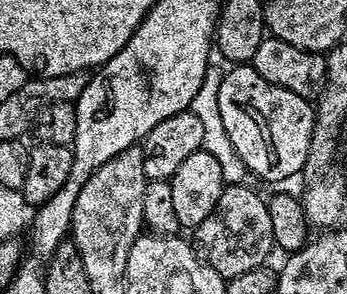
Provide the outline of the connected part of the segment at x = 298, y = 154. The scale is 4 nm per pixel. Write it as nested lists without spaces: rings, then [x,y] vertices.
[[[246,70],[233,84],[222,83],[219,90],[219,114],[227,129],[227,138],[241,161],[254,177],[261,180],[285,180],[302,171],[309,157],[313,137],[315,108],[306,97],[283,86],[267,82],[257,72]]]

